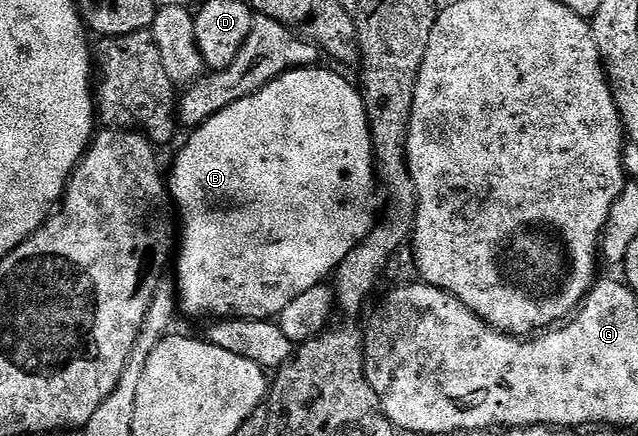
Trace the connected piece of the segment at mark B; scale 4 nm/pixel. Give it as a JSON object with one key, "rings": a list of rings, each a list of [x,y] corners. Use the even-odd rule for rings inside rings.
{"rings":[[[316,68],[287,70],[281,78],[275,78],[269,86],[263,86],[256,94],[246,96],[242,100],[238,100],[234,104],[222,108],[222,112],[218,112],[210,120],[206,120],[202,125],[195,127],[195,129],[189,133],[192,135],[189,136],[188,143],[181,148],[180,155],[177,156],[176,163],[172,166],[172,174],[170,170],[170,177],[167,179],[167,183],[175,209],[178,211],[179,221],[182,223],[182,233],[178,238],[178,254],[180,250],[180,286],[178,285],[178,302],[182,307],[183,313],[185,310],[188,314],[213,314],[211,317],[216,320],[223,320],[226,318],[275,319],[286,308],[286,304],[290,304],[298,296],[302,296],[302,292],[310,292],[310,288],[327,283],[329,279],[335,275],[337,268],[346,260],[346,256],[350,256],[350,252],[355,246],[362,240],[366,240],[368,233],[375,227],[378,221],[378,206],[376,210],[376,202],[372,197],[375,196],[376,190],[378,194],[378,175],[376,173],[376,156],[372,153],[372,133],[368,127],[368,113],[364,107],[364,95],[360,93],[359,89],[357,89],[353,83],[351,86],[342,75],[335,74],[332,70],[312,69]]]}

